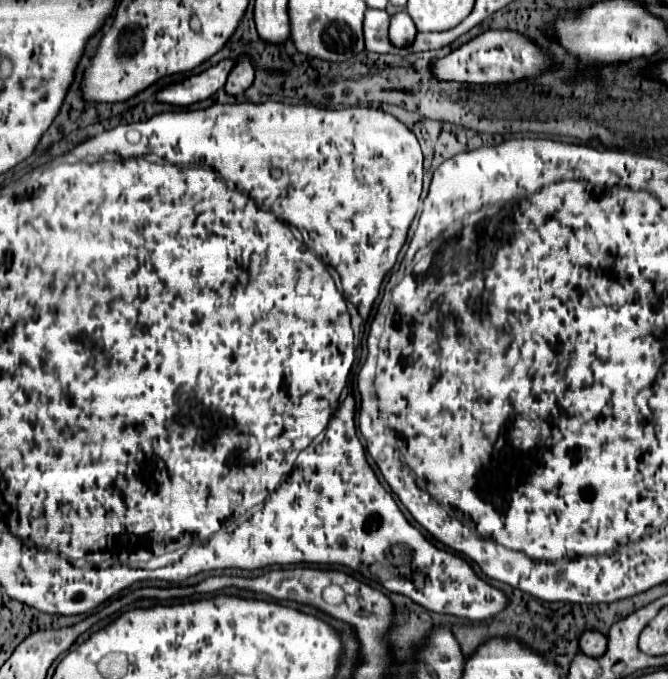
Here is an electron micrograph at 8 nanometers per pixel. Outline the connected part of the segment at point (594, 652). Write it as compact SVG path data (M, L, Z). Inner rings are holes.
M584 630L580 636L580 650L592 658L604 654L604 646L606 646L606 636L596 632L596 630Z

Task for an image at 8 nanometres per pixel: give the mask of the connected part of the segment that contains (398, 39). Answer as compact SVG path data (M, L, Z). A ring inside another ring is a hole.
M406 10L396 12L390 18L390 40L396 46L408 46L408 42L412 42L412 38L416 36L416 26L410 18L410 14Z

